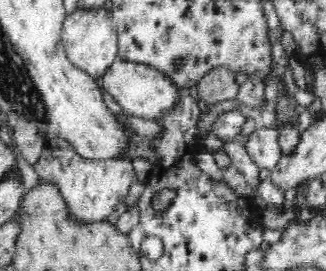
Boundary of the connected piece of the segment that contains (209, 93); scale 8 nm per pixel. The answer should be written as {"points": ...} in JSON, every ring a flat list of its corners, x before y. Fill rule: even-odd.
{"points":[[228,65,210,68,198,82,200,96,210,104,237,98,240,90,236,73]]}

